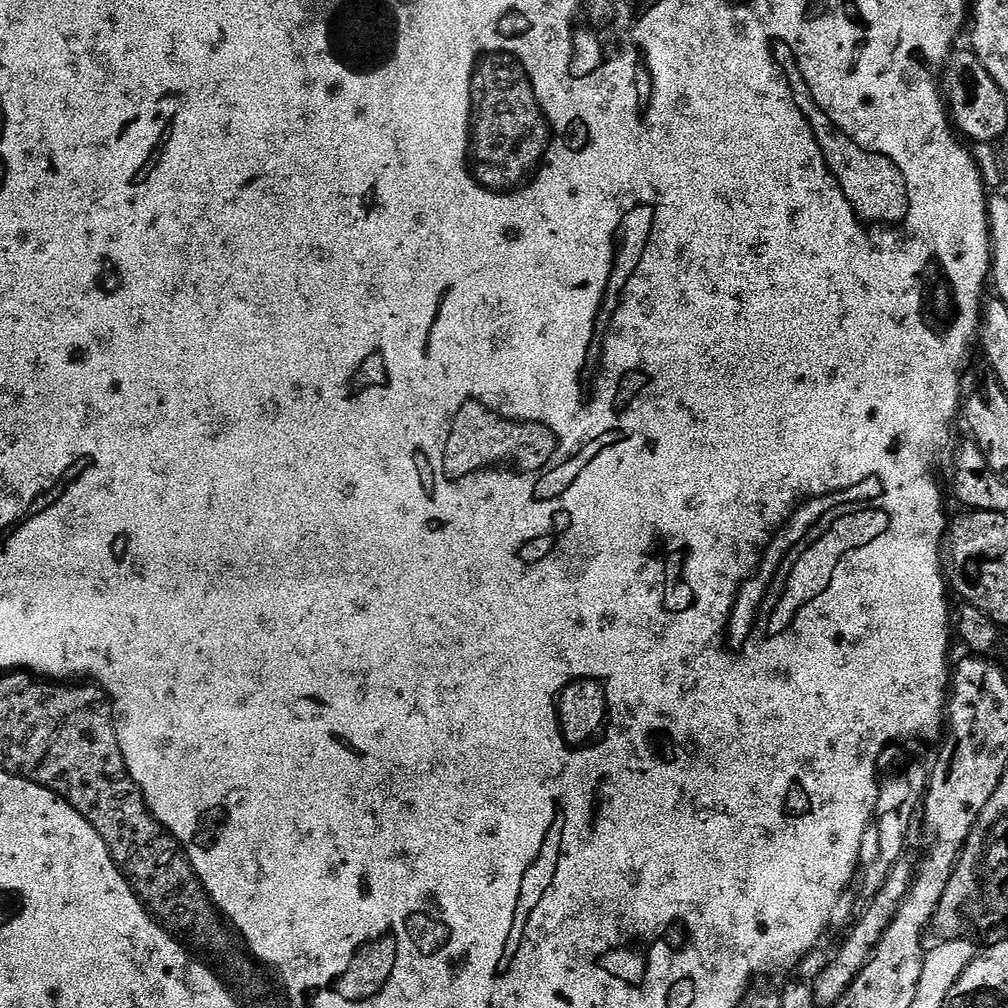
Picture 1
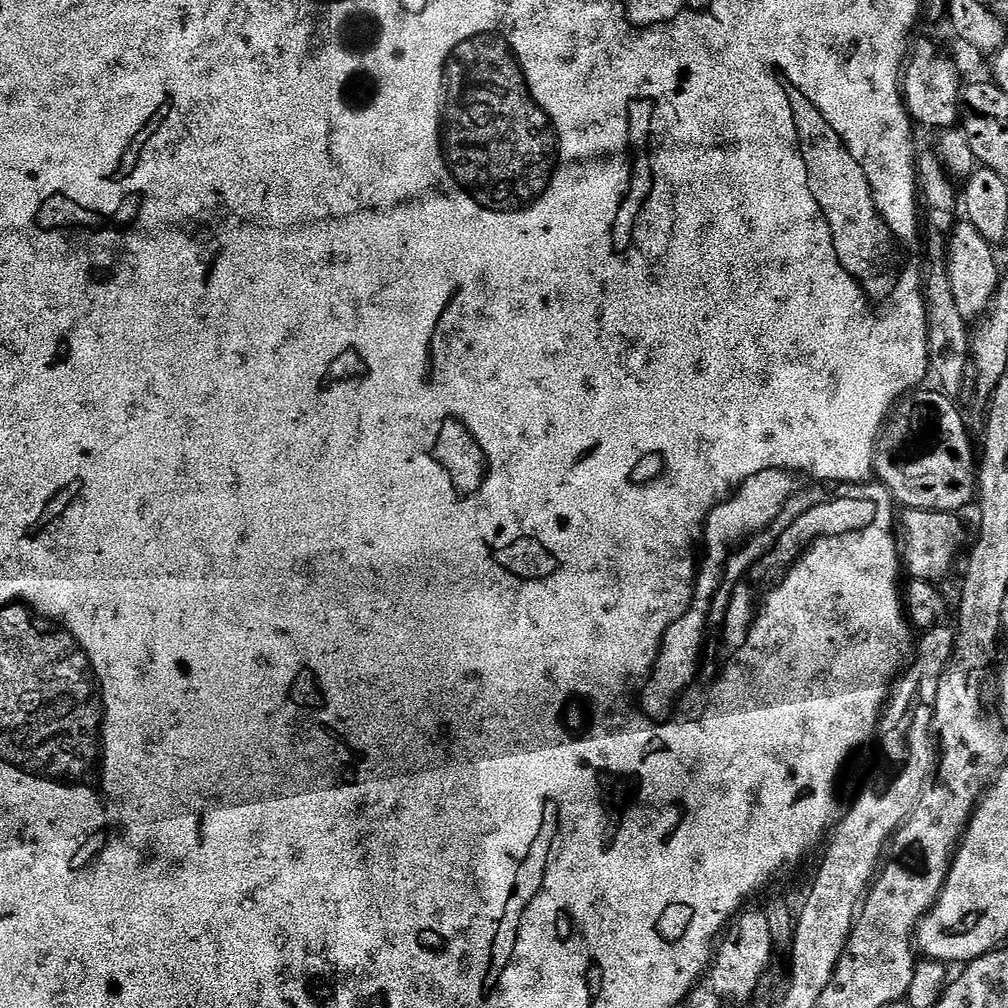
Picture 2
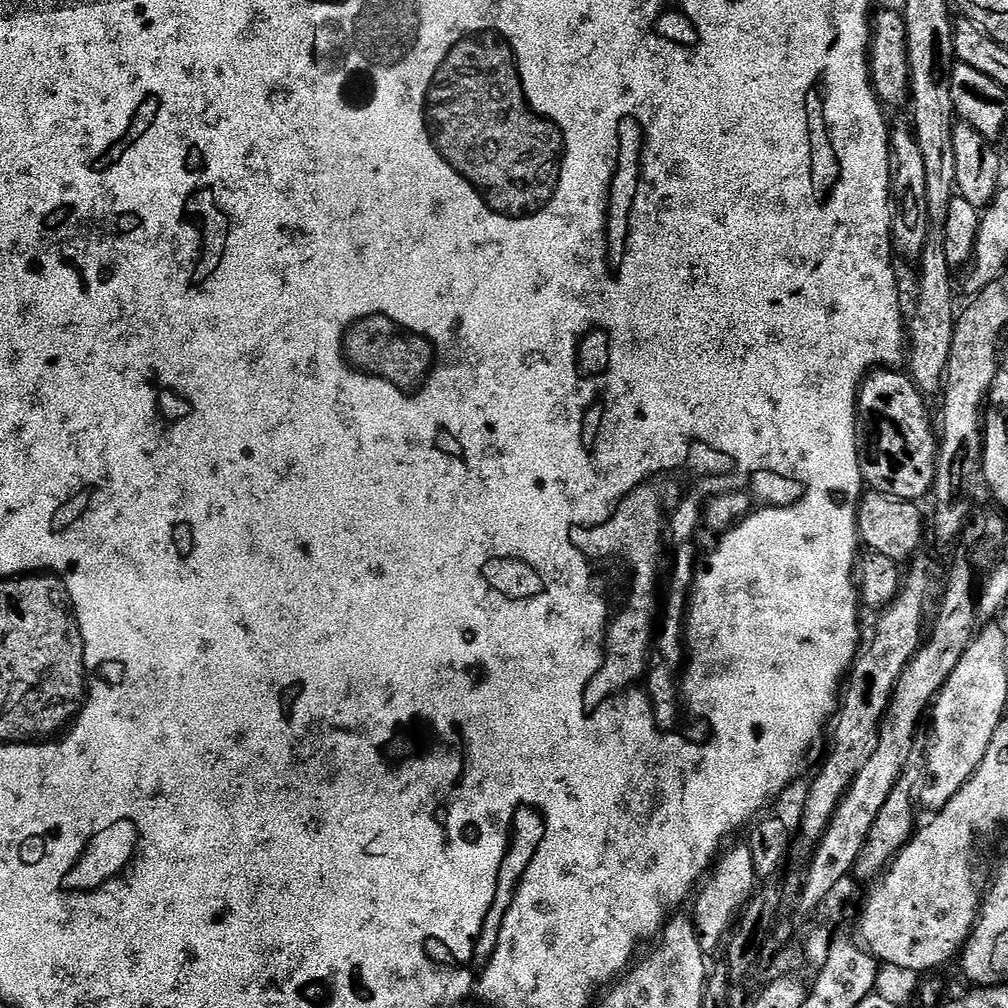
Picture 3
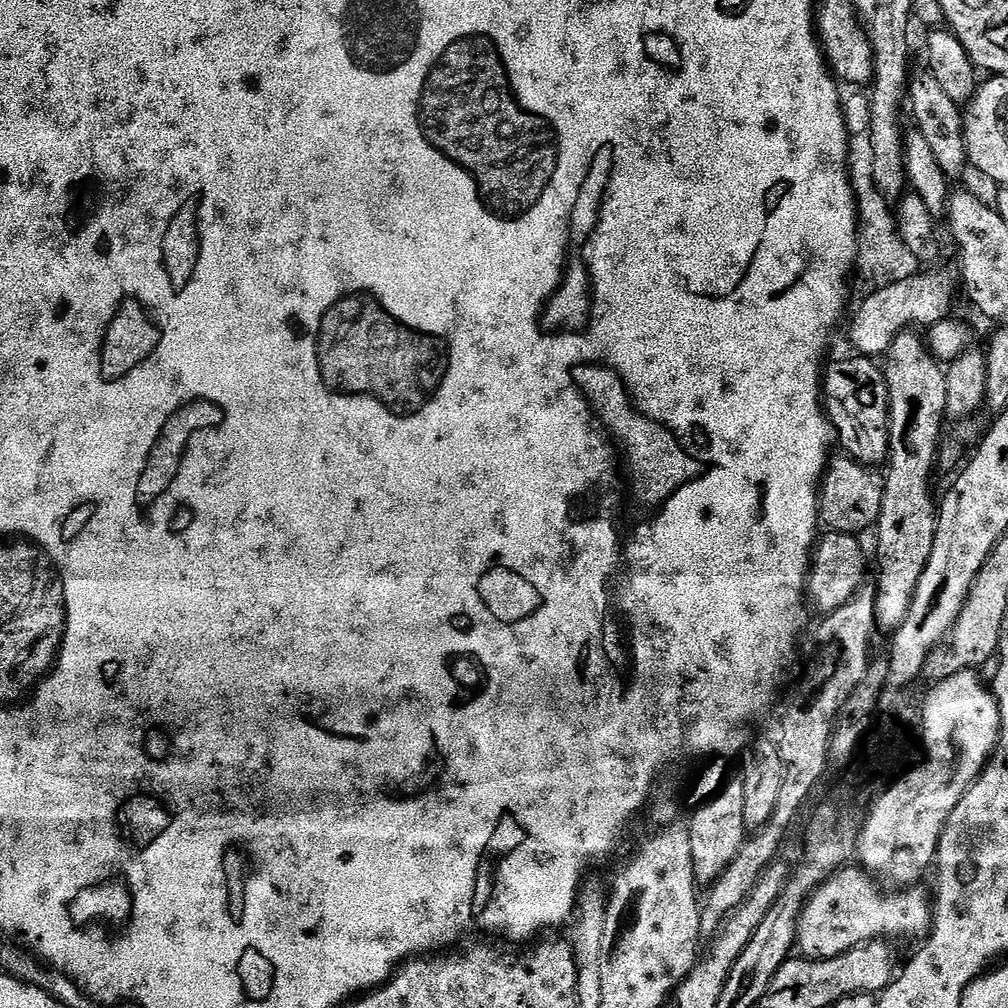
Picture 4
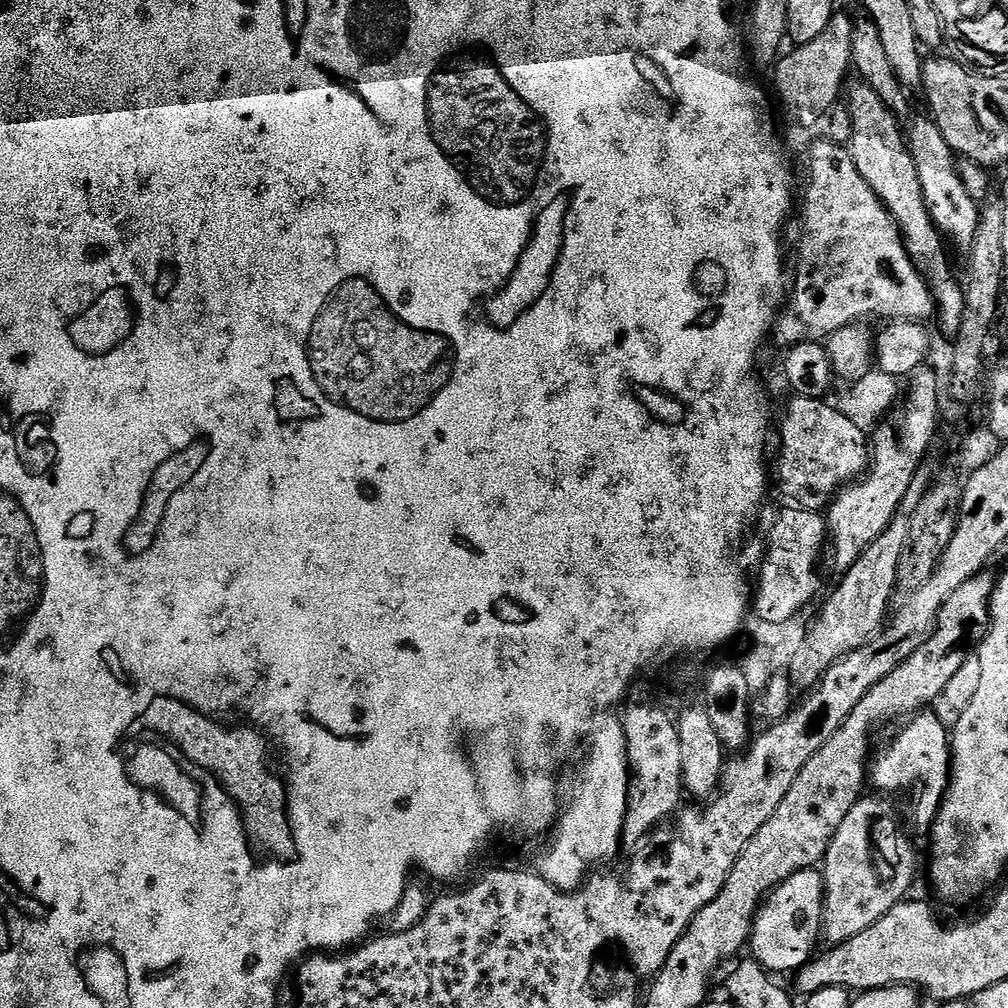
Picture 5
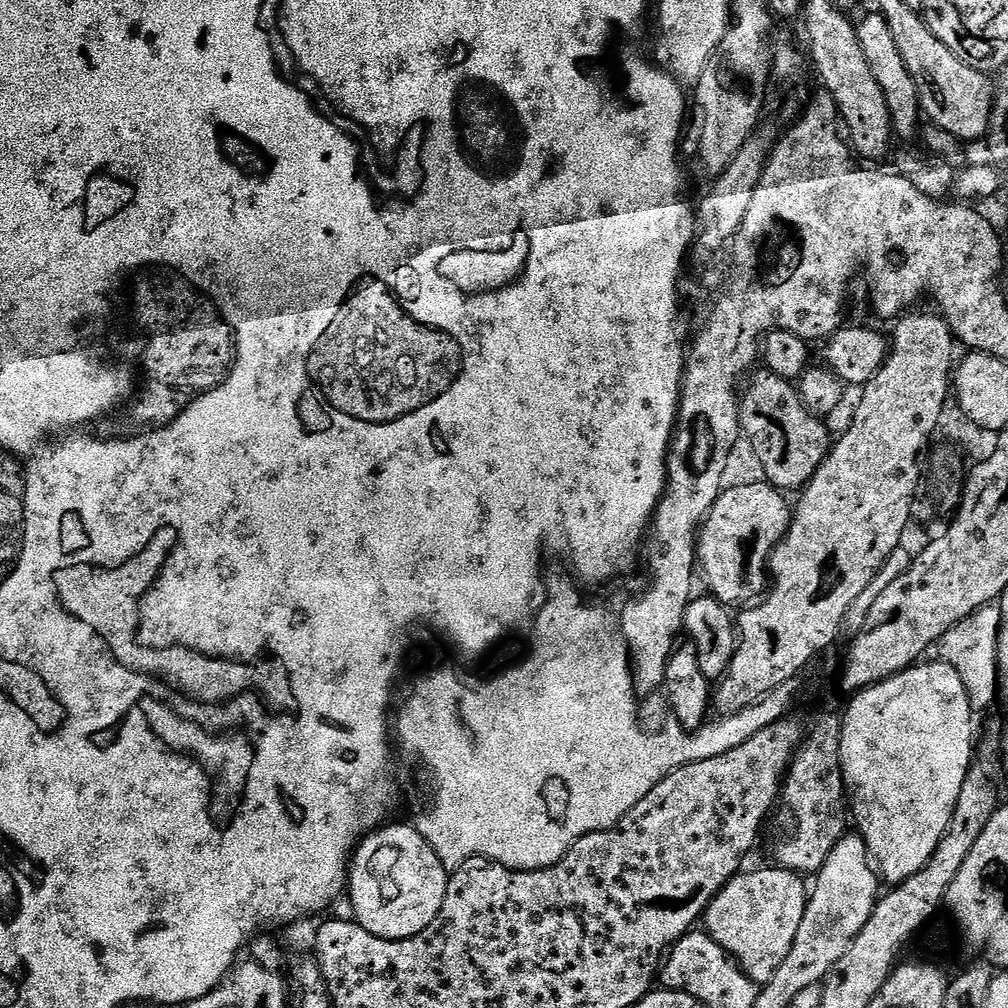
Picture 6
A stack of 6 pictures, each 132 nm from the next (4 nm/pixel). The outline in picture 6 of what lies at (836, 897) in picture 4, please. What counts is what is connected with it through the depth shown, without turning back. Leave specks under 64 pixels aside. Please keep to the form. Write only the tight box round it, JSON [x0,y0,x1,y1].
[702,866,808,986]

